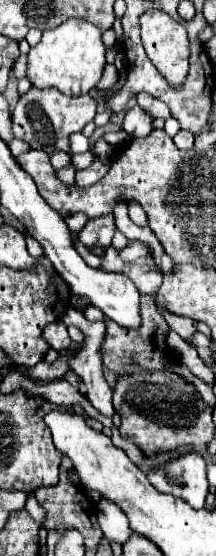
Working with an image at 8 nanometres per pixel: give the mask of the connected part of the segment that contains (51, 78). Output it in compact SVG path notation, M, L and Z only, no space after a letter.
M78 17L64 21L56 29L42 33L42 41L28 53L28 73L26 77L34 87L56 87L64 95L84 95L102 77L106 47L102 43L102 31L96 29L90 21L80 21Z

